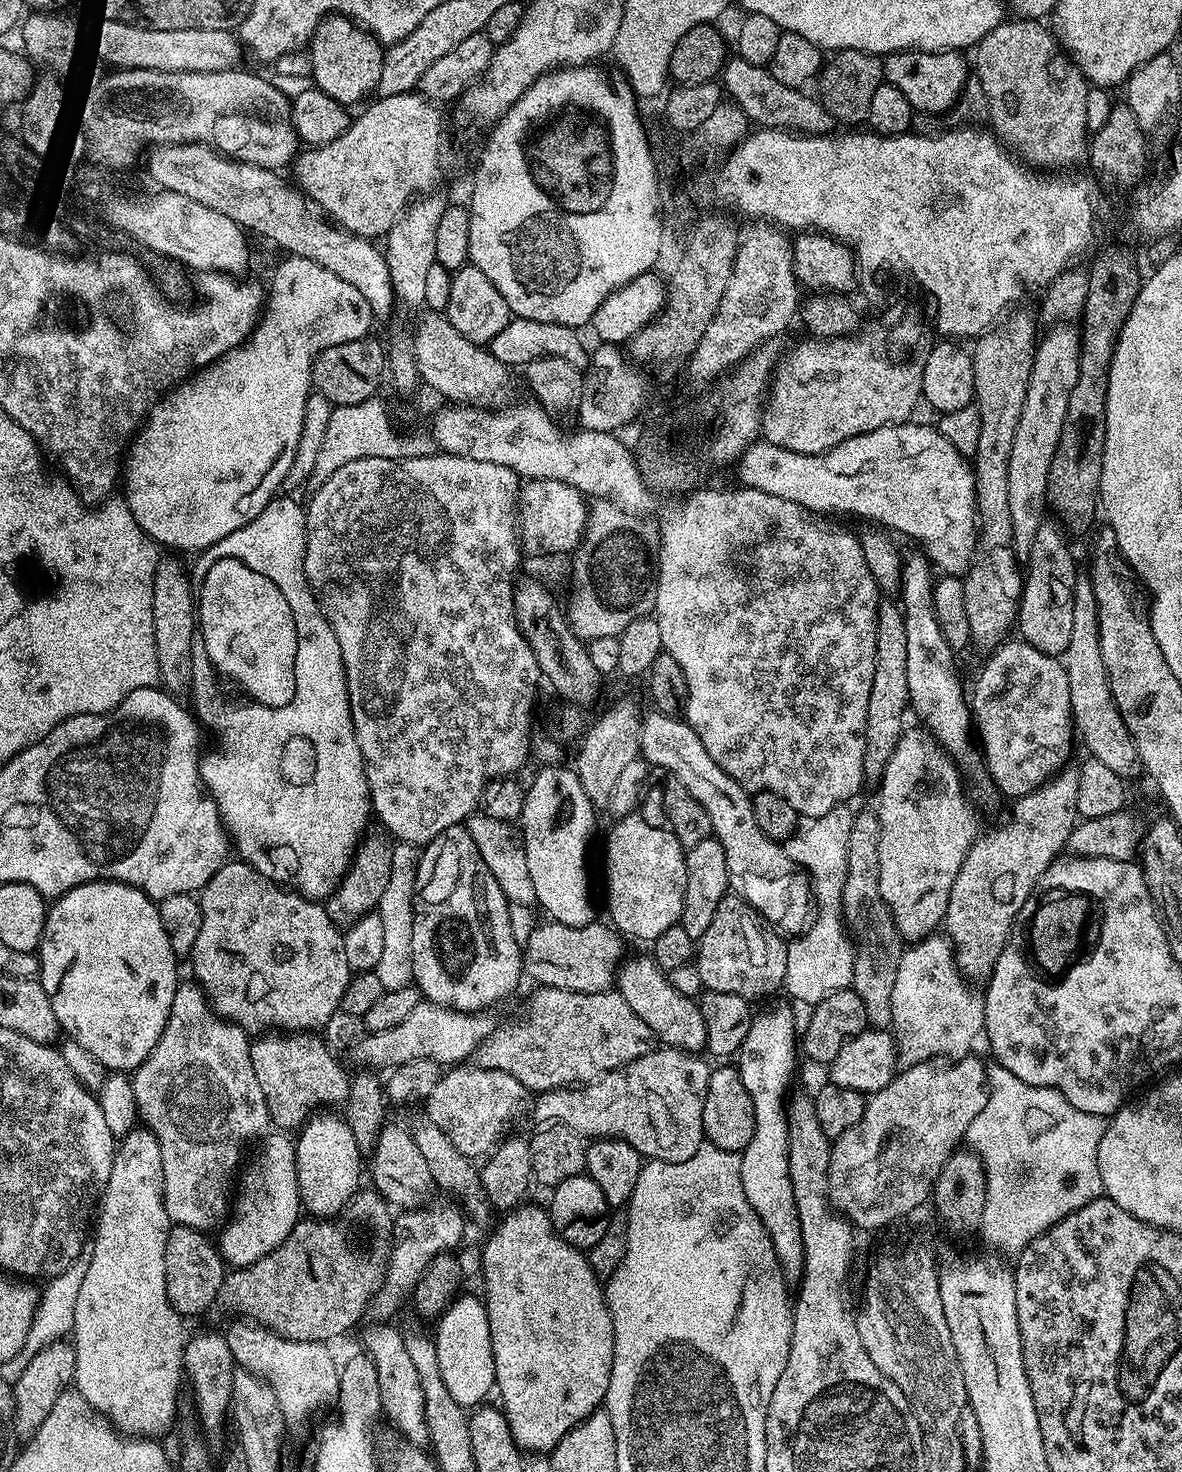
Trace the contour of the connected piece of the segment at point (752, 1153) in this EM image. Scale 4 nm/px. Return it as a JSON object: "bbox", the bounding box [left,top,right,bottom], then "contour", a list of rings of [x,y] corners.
{"bbox":[738,1008,804,1282],"contour":[[[772,1008],[753,1015],[750,1034],[746,1034],[746,1042],[742,1042],[738,1053],[740,1077],[746,1085],[746,1094],[750,1094],[750,1102],[754,1102],[754,1138],[739,1153],[742,1190],[746,1190],[746,1202],[750,1202],[762,1226],[766,1226],[780,1269],[789,1282],[799,1281],[804,1269],[802,1230],[798,1206],[794,1204],[794,1186],[790,1184],[788,1087],[796,1072],[796,1052],[798,1056],[798,1024],[796,1028],[791,1010]]]}

